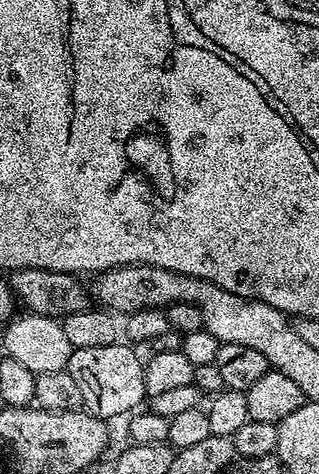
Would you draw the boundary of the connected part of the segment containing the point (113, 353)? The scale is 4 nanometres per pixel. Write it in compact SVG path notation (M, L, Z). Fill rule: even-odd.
M125 341L91 349L73 348L67 370L79 388L82 408L95 418L112 421L120 415L128 416L140 408L137 406L141 402L146 402L145 364L142 356L132 350L136 351Z

